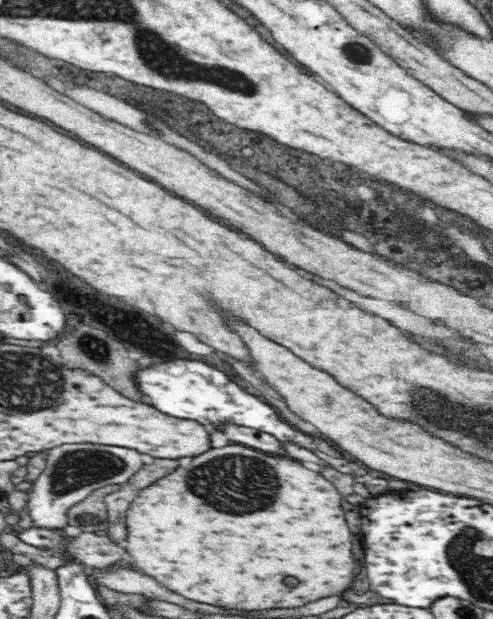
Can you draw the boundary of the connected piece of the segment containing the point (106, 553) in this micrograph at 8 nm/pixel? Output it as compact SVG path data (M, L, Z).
M82 532L71 538L67 552L88 569L96 570L120 563L125 548L123 544L114 545L114 542L110 542L109 538L102 534Z

